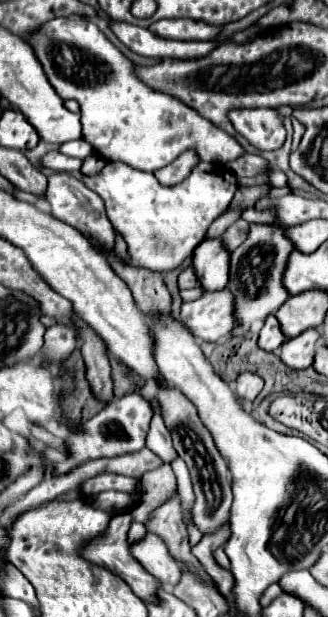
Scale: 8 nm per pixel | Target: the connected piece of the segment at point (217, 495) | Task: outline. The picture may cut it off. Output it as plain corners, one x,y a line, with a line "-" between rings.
158,387
156,399
160,403
164,423
174,439
174,449
186,461
190,475
192,475
192,485
194,485
194,493
196,493
196,503
192,509
194,523
202,535
214,533
216,529
228,525
228,513
230,513
230,505
232,505
232,485
228,481
228,465
226,465
224,457
220,457
220,451
216,449
212,435
200,421
198,409
196,409
196,405
192,405
192,401
188,401
174,387
170,387
170,389

